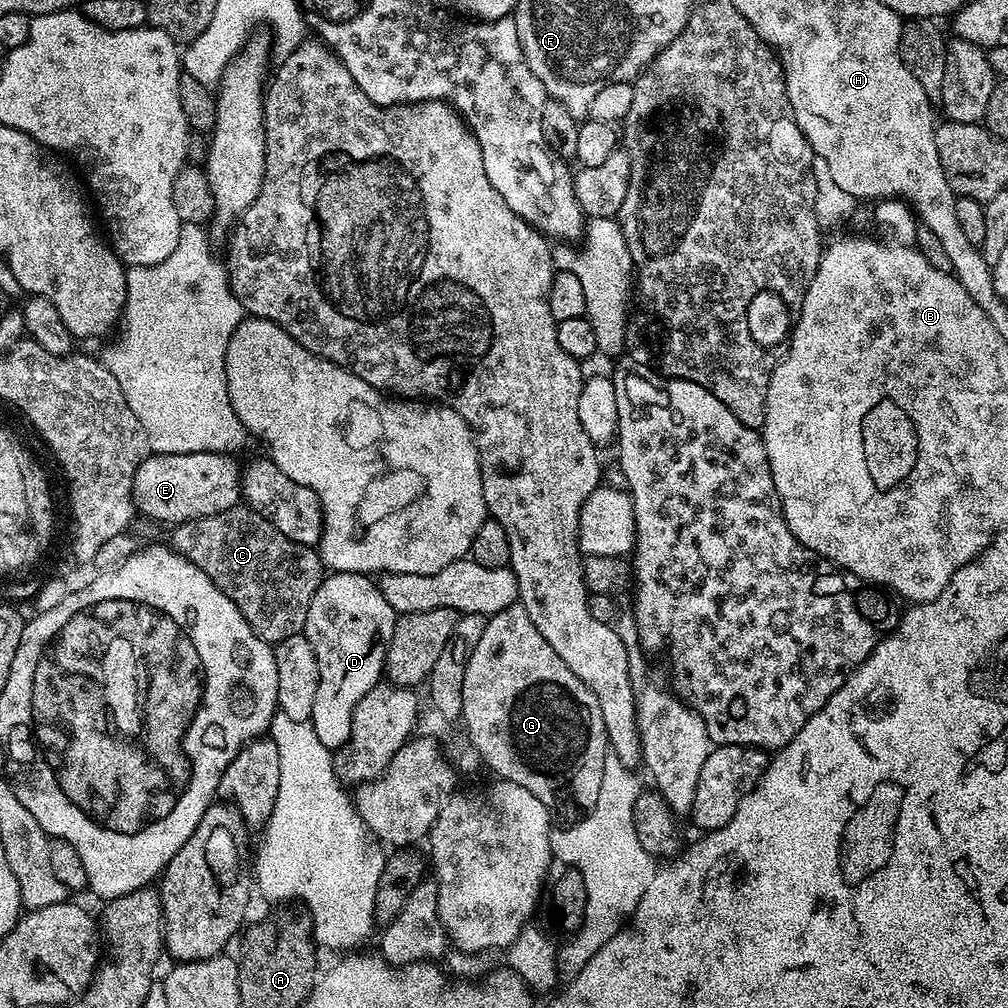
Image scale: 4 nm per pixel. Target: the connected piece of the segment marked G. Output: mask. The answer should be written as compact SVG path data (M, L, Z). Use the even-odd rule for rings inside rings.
M513 606L488 617L486 630L482 630L482 638L479 640L478 646L474 646L474 654L470 654L472 668L466 666L466 682L462 682L462 704L468 704L468 719L462 724L464 728L472 724L472 734L468 740L470 744L480 744L480 751L476 756L481 752L484 752L484 756L488 756L488 761L483 763L483 767L487 771L492 771L493 777L518 782L518 786L530 790L530 794L534 794L534 798L538 798L538 802L542 802L542 806L546 806L557 821L575 822L585 812L591 810L594 802L598 802L598 789L602 786L606 758L610 755L606 722L600 720L602 706L598 706L598 698L590 690L590 686L586 686L586 682L582 682L578 678L578 674L574 674L574 670L570 670L570 666L566 666L566 662L562 662L562 658L558 658L558 654L554 654L554 646L550 646L550 642L546 642L546 638L542 638L542 634L538 634L538 626L534 626L534 622L528 624L530 614L524 616L525 612L524 608ZM492 672L508 672L508 676L504 676L504 684L500 684L500 688L496 688L496 684L492 684L492 680L500 680L500 676L492 676Z

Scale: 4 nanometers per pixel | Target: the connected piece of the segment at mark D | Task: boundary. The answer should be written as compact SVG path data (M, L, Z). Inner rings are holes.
M333 572L325 575L314 590L302 634L314 646L314 658L318 658L318 695L310 723L322 746L335 750L350 738L358 702L384 676L384 659L397 615L380 593L377 581L362 572Z

